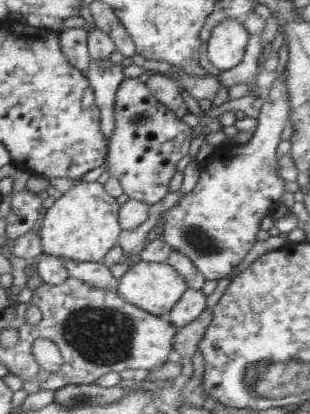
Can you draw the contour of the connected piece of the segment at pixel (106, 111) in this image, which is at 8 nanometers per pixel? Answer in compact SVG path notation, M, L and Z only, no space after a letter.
M109 58L91 59L85 73L94 91L94 101L101 115L101 134L107 143L115 128L114 103L119 84L124 80L123 69Z

